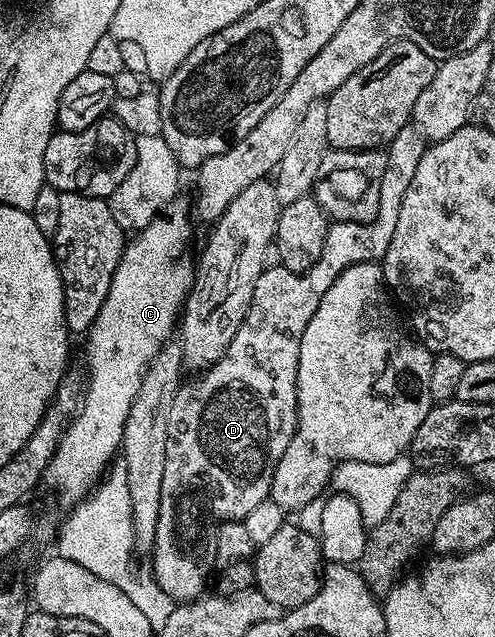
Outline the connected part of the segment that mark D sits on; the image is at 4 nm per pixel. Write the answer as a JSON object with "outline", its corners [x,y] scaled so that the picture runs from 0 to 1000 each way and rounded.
{"outline":[[[836,196],[814,199],[792,217],[788,235],[782,239],[784,264],[780,265],[776,283],[768,292],[768,331],[764,336],[745,350],[673,349],[659,366],[659,378],[655,380],[651,397],[642,403],[642,410],[632,419],[618,422],[610,429],[594,429],[586,422],[564,416],[535,418],[533,427],[521,435],[521,447],[513,447],[505,485],[497,491],[497,498],[489,504],[481,523],[473,523],[473,535],[465,535],[465,542],[457,548],[453,559],[410,586],[388,592],[382,601],[380,597],[366,600],[364,609],[360,611],[360,623],[352,623],[352,636],[343,636],[343,661],[339,662],[335,678],[335,738],[327,741],[327,786],[319,799],[315,854],[311,854],[303,867],[309,896],[305,896],[305,901],[311,904],[323,923],[349,943],[400,940],[406,934],[414,932],[418,922],[412,920],[418,915],[422,920],[424,915],[424,903],[420,909],[420,884],[424,890],[424,835],[448,821],[489,818],[505,805],[505,799],[515,799],[525,788],[547,779],[554,736],[562,730],[570,711],[578,711],[578,699],[586,699],[586,692],[598,678],[598,593],[602,592],[602,554],[606,553],[610,523],[618,523],[618,510],[626,510],[626,498],[634,498],[634,485],[642,485],[642,473],[651,473],[659,454],[667,454],[667,447],[675,444],[683,435],[683,429],[691,429],[701,419],[717,413],[747,413],[774,408],[780,391],[788,391],[788,377],[796,374],[796,358],[804,355],[804,328],[812,328],[812,309],[820,303],[820,297],[828,297],[828,278],[836,278],[836,272],[844,265],[844,253],[853,253],[859,235],[861,220],[857,210]]]}

